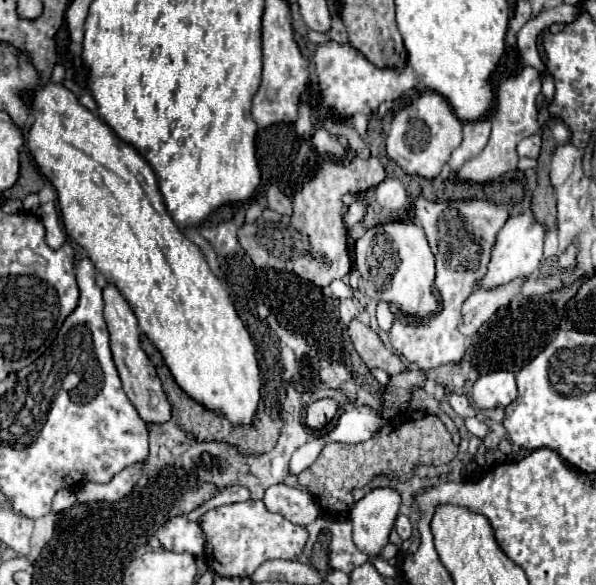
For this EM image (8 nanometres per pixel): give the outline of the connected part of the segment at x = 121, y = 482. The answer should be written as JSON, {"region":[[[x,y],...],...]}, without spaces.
{"region":[[[134,463],[126,469],[122,469],[118,475],[114,475],[108,483],[84,483],[76,491],[76,499],[80,503],[118,501],[132,491],[132,487],[138,483],[142,471],[144,471],[144,463]]]}

